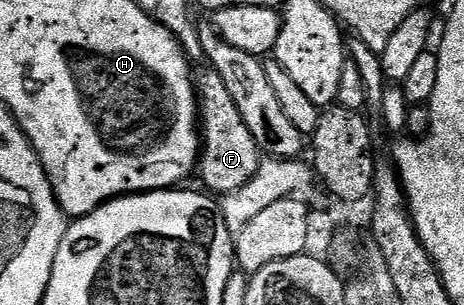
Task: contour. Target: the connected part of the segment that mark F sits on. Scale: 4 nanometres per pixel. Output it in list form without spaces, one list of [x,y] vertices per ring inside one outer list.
[[[210,67],[204,70],[203,74],[195,77],[201,118],[201,156],[197,177],[203,180],[202,188],[208,194],[222,195],[245,187],[256,177],[261,150],[249,127],[245,127],[245,119],[241,119],[241,111],[237,111],[237,103],[233,103],[233,95],[229,95],[221,75],[217,75]]]

